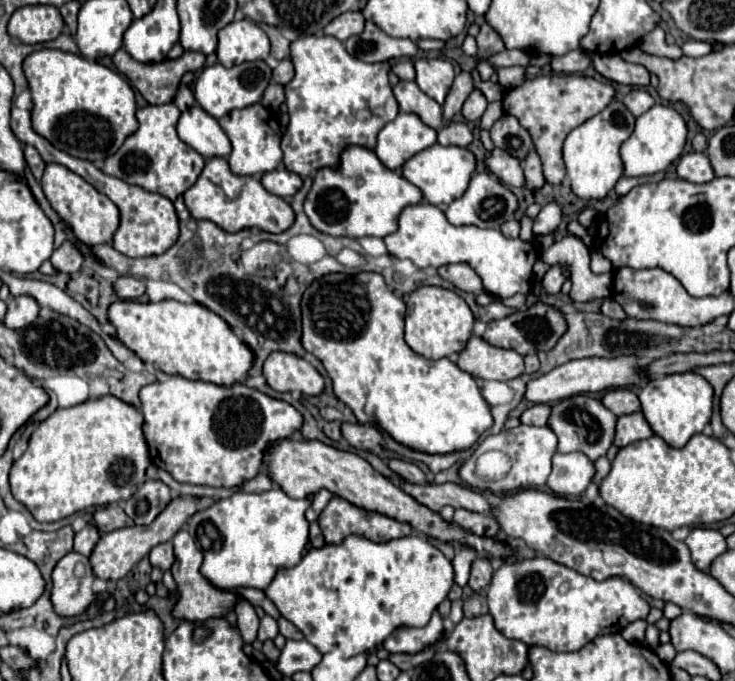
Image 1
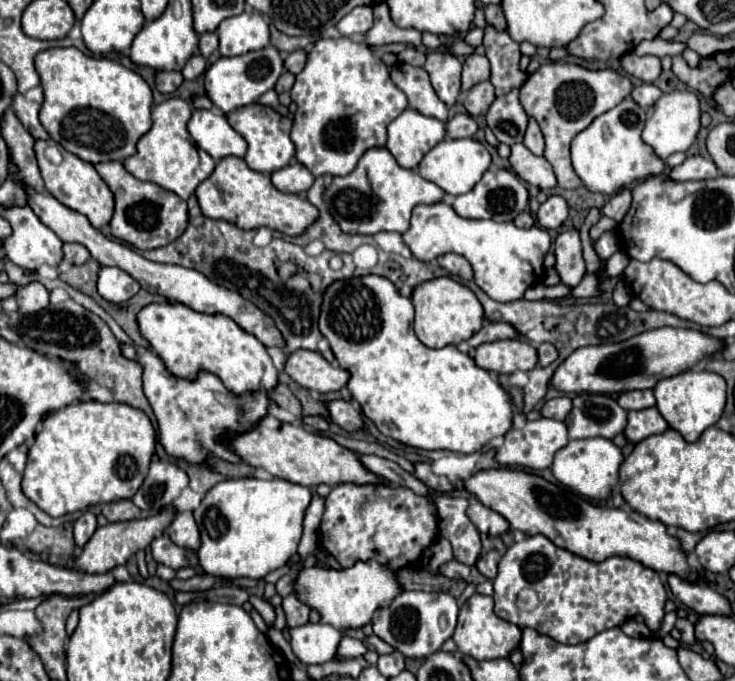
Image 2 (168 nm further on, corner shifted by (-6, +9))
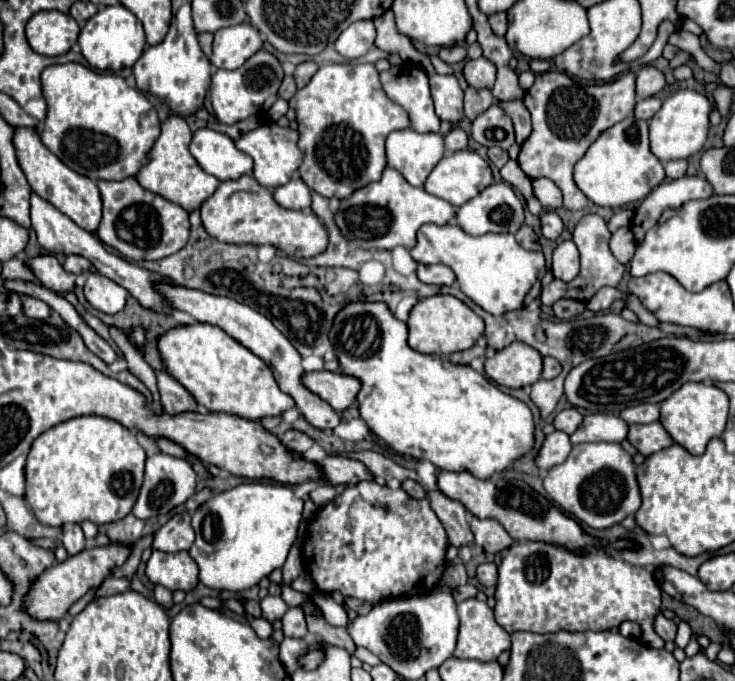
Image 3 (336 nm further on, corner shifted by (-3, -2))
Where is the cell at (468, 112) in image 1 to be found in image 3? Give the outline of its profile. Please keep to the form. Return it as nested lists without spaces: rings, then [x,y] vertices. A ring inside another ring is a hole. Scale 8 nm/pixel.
[[[467,88],[465,90],[465,116],[469,120],[475,120],[481,112],[485,112],[491,104],[493,104],[493,96],[491,96],[491,90],[483,88],[483,90],[477,90],[477,88]]]

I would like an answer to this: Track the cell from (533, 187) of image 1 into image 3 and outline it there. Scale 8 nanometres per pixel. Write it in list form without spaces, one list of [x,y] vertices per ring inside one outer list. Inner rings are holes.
[[[513,100],[509,104],[499,104],[513,120],[515,124],[515,136],[517,136],[517,144],[523,144],[529,136],[531,136],[531,118],[527,108],[523,106],[521,100]]]

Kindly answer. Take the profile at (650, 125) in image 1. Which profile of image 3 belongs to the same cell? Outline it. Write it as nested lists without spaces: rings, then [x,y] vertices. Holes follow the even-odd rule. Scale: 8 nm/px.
[[[679,90],[673,96],[669,96],[663,102],[661,110],[649,120],[651,152],[661,162],[689,158],[689,156],[697,154],[703,148],[705,140],[707,140],[709,112],[711,112],[711,102],[701,92],[695,92],[695,90]]]

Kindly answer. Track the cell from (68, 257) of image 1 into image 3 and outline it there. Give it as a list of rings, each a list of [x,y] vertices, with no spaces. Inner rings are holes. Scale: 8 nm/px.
[[[69,254],[63,268],[71,274],[81,274],[81,272],[87,272],[91,268],[91,262],[85,260],[83,256],[77,256],[77,254]]]

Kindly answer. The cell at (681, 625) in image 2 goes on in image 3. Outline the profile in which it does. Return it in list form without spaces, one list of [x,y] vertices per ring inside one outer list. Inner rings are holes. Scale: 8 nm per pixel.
[[[663,614],[657,616],[655,620],[655,632],[665,640],[665,642],[673,642],[675,634],[677,634],[677,624],[673,620],[667,620]]]

